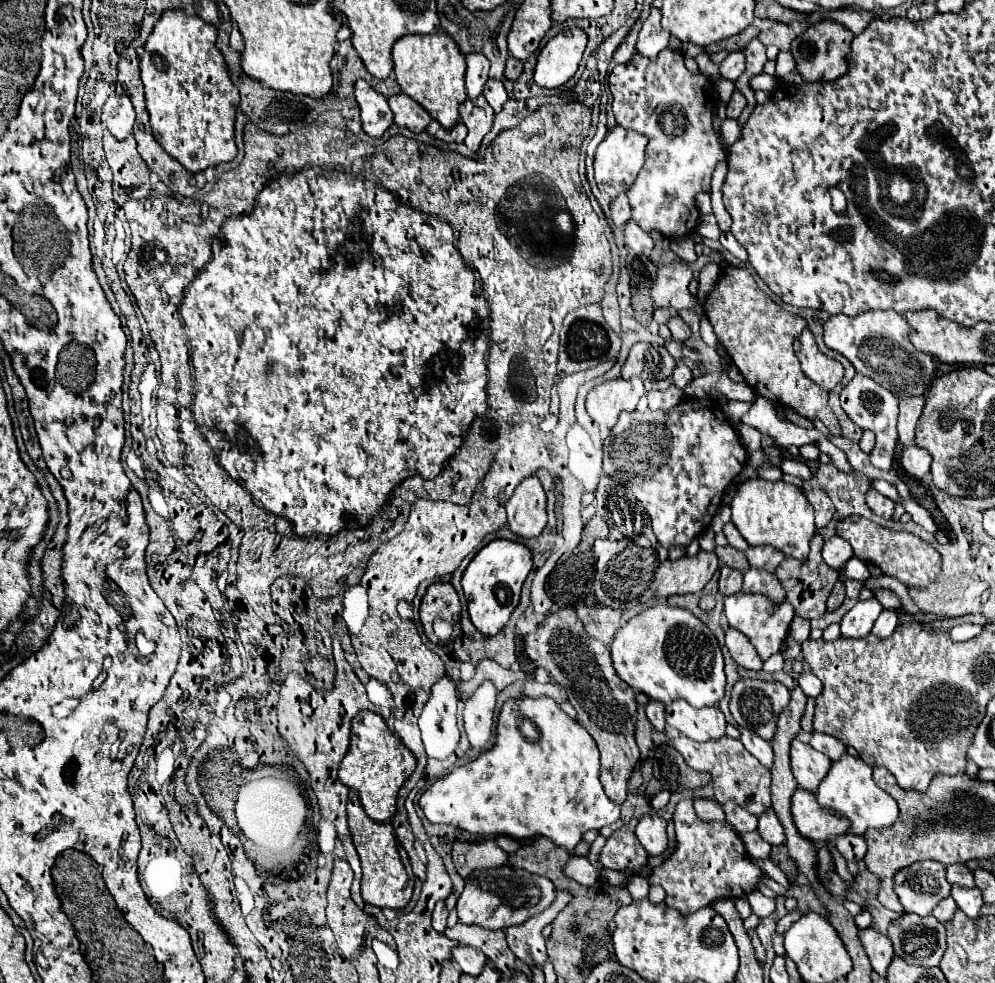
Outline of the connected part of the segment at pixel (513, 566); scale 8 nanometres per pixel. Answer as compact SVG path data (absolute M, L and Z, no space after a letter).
M495 539L489 545L485 545L467 565L463 573L463 591L469 601L469 615L477 631L481 631L487 637L497 635L503 625L509 621L511 611L519 603L521 585L527 579L531 571L531 551L523 543L507 541L507 539Z

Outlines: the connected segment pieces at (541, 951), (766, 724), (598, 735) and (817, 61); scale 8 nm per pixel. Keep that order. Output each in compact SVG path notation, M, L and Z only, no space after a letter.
M557 889L555 901L545 911L541 911L539 915L533 915L521 925L507 927L505 933L507 933L509 949L527 965L533 965L533 963L543 965L547 959L547 953L545 953L545 937L541 935L541 931L545 925L553 923L557 913L563 911L569 901L571 901L571 895L565 893L565 889Z
M739 679L731 689L729 709L739 727L749 727L765 741L771 741L777 729L777 715L787 703L789 689L783 683Z
M561 607L545 615L543 623L537 629L523 637L525 655L537 665L543 667L551 681L563 685L567 691L567 701L577 711L577 723L591 733L599 755L601 755L601 783L607 797L621 805L627 797L625 779L629 771L639 763L639 749L635 745L635 723L637 723L637 701L635 691L627 687L625 681L613 671L609 649L587 635L583 623L579 621L573 607Z
M825 19L821 23L811 25L801 37L797 37L791 43L791 53L797 61L797 71L801 73L801 77L805 81L835 81L839 77L843 77L847 73L847 57L851 53L851 41L853 41L853 33L843 27L837 21Z

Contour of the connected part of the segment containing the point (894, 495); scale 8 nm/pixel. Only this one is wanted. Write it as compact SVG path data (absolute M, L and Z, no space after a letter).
M875 479L873 481L873 489L877 489L879 493L883 493L883 495L887 495L887 497L891 497L891 499L899 499L899 493L897 493L897 489L891 485L891 483L887 483L887 481L881 481L881 479Z

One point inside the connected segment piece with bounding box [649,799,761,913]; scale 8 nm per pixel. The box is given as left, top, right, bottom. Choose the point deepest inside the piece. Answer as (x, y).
(710, 862)

